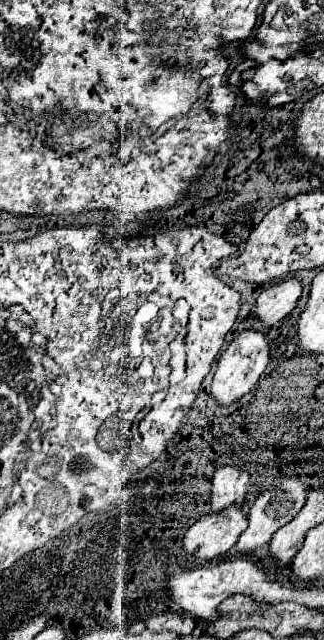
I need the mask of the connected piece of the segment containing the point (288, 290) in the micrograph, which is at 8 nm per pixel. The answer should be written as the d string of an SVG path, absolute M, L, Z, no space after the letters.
M289 277L269 285L257 299L257 319L265 325L281 321L297 307L301 293L303 293L303 283L299 277Z

